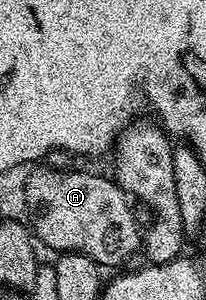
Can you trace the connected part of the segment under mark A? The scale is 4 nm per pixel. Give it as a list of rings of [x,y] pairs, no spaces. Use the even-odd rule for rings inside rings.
[[[36,169],[24,181],[24,201],[32,212],[31,232],[38,238],[41,246],[49,245],[60,253],[86,253],[101,267],[120,265],[127,257],[135,255],[136,248],[141,248],[142,229],[140,231],[136,226],[136,217],[132,214],[133,202],[111,176],[108,178],[99,177],[96,173],[63,173],[60,169]]]

